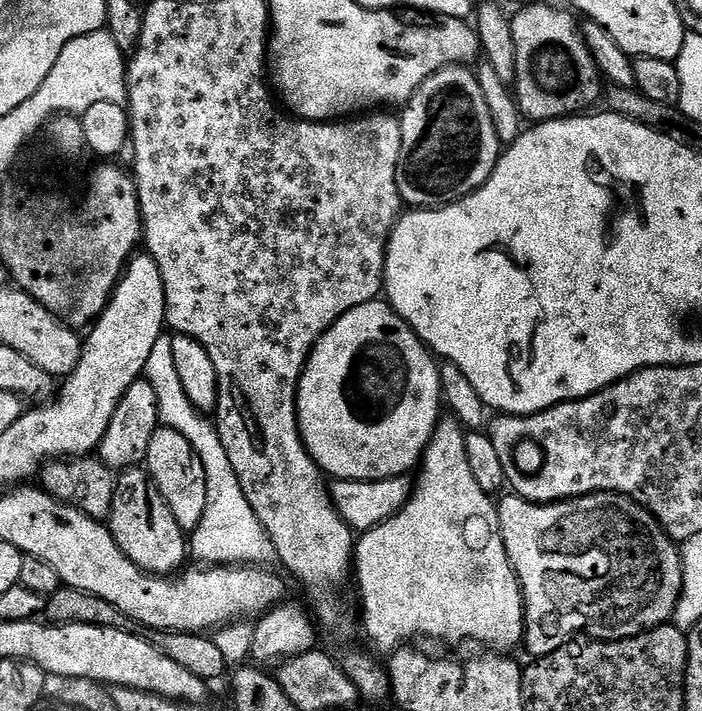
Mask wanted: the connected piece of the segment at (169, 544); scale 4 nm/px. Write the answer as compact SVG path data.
M143 467L130 468L116 476L114 506L106 523L126 558L143 572L171 577L185 567L184 559L189 559L190 544L186 533L178 526L174 514L170 514L166 498L162 498L158 486Z

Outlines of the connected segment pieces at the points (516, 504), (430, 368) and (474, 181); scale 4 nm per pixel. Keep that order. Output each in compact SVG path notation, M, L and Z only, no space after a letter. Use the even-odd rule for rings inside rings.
M595 492L589 496L576 496L572 500L557 500L554 504L531 504L521 496L508 494L508 497L498 504L500 513L500 529L502 530L502 542L506 546L506 554L512 563L512 569L520 579L520 589L524 595L524 639L523 647L528 647L532 658L539 658L546 654L554 654L569 640L577 639L581 634L594 640L625 640L631 636L637 636L643 632L649 632L657 628L659 624L671 621L674 610L678 606L678 598L682 594L684 579L682 578L682 558L677 541L671 540L664 533L664 528L638 502L631 500L629 496L623 496L617 492Z
M380 298L342 314L342 318L338 318L338 322L334 322L334 326L330 326L330 330L326 330L326 334L322 334L322 338L312 347L312 352L308 356L296 395L296 413L302 442L311 454L314 463L320 467L321 472L338 480L381 480L411 473L421 463L428 443L431 442L436 427L440 425L442 419L440 408L442 412L440 364L434 359L433 353L428 347L416 337L415 330L392 309L391 304Z
M453 66L435 72L412 95L403 112L399 117L402 154L398 190L405 205L416 210L445 208L488 181L502 155L502 145L471 67Z

